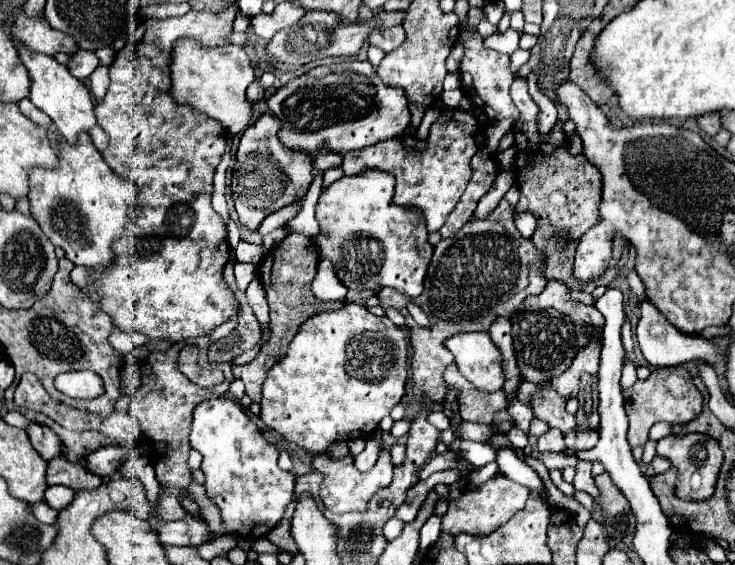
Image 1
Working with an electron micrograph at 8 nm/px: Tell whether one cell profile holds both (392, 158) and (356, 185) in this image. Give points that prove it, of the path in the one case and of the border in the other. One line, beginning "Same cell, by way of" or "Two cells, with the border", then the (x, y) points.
Two cells, with the border (344, 175), (358, 176), (368, 169), (377, 169), (392, 174), (396, 180), (394, 203), (399, 206), (415, 207), (422, 210), (425, 215), (428, 231)

